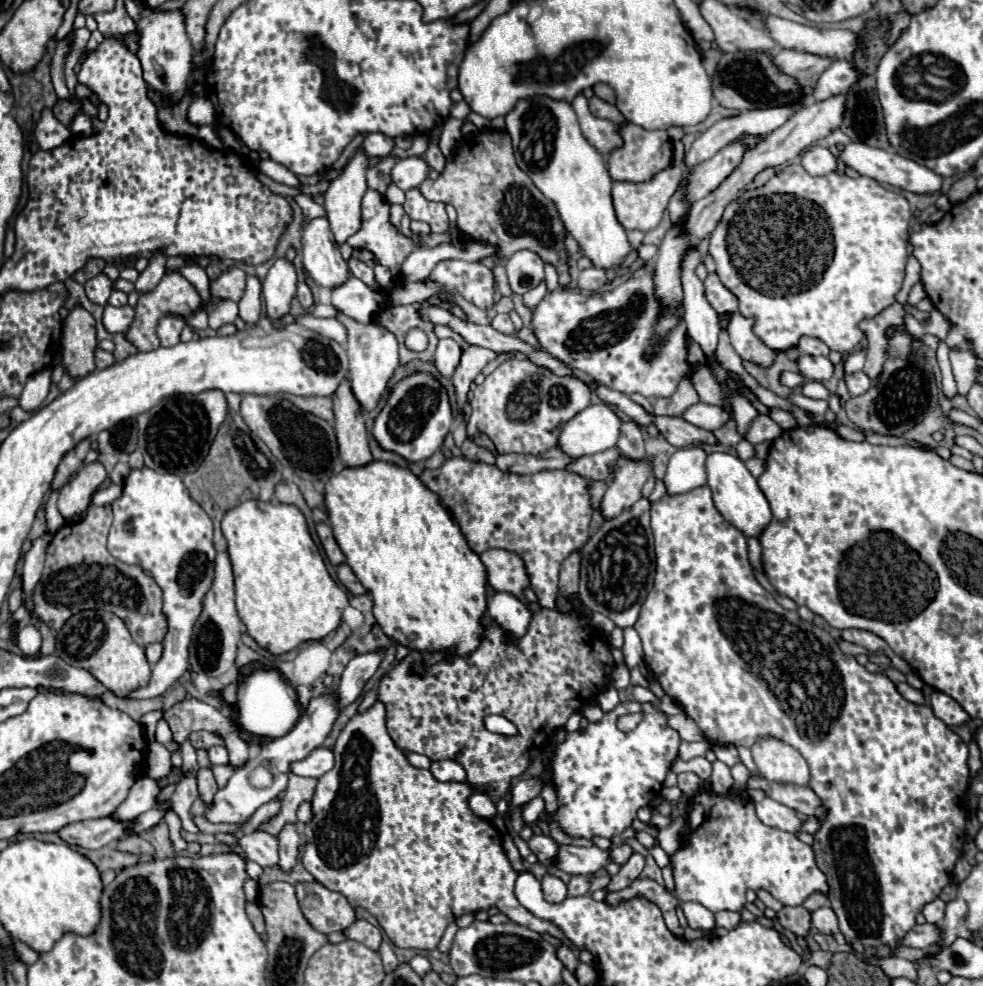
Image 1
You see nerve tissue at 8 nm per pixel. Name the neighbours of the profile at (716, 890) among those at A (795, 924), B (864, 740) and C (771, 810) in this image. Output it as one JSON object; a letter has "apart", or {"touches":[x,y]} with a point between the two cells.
{"A":{"touches":[792,905]},"B":{"touches":[820,870]},"C":{"touches":[768,824]}}

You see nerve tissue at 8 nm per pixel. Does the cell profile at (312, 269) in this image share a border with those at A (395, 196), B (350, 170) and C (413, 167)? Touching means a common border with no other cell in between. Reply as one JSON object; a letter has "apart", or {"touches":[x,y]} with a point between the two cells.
{"A":"apart","B":{"touches":[331,230]},"C":"apart"}

